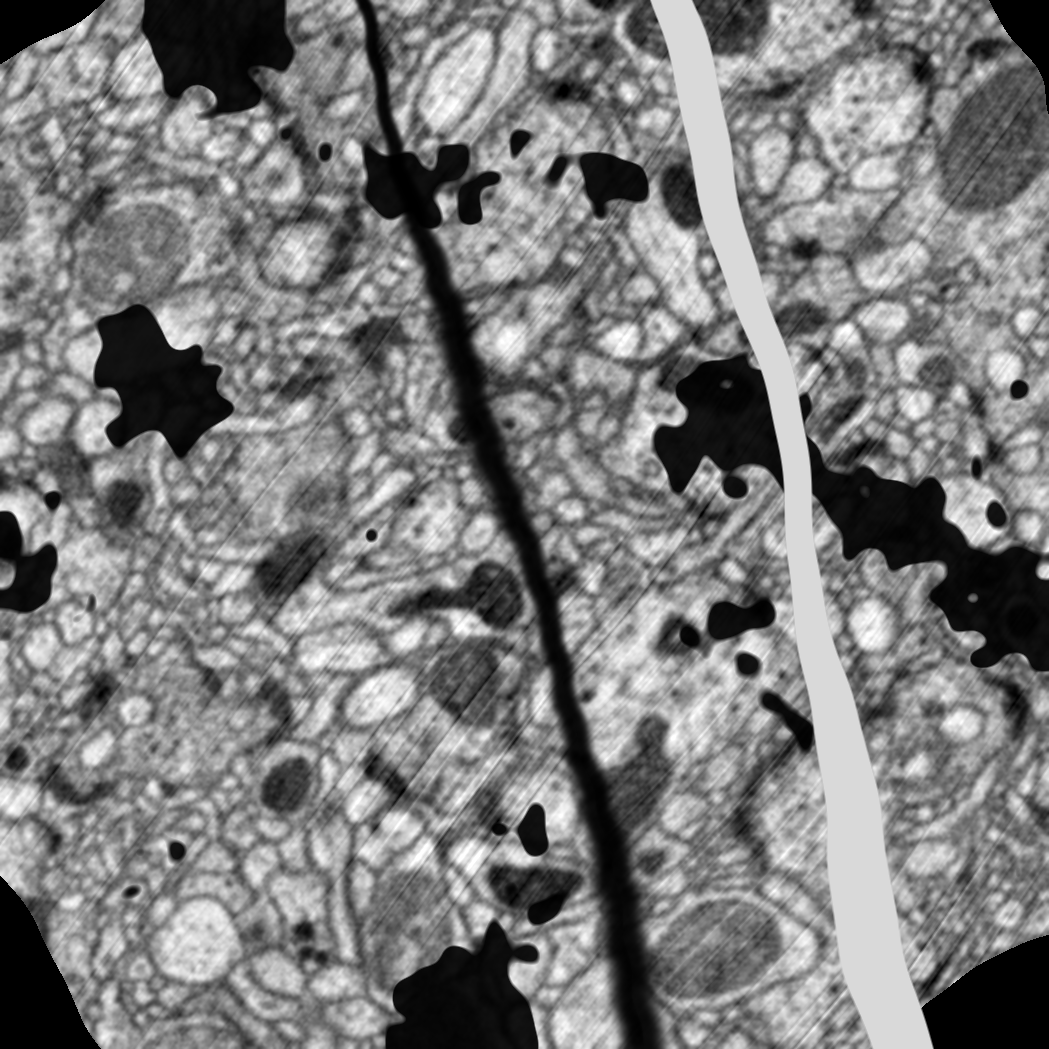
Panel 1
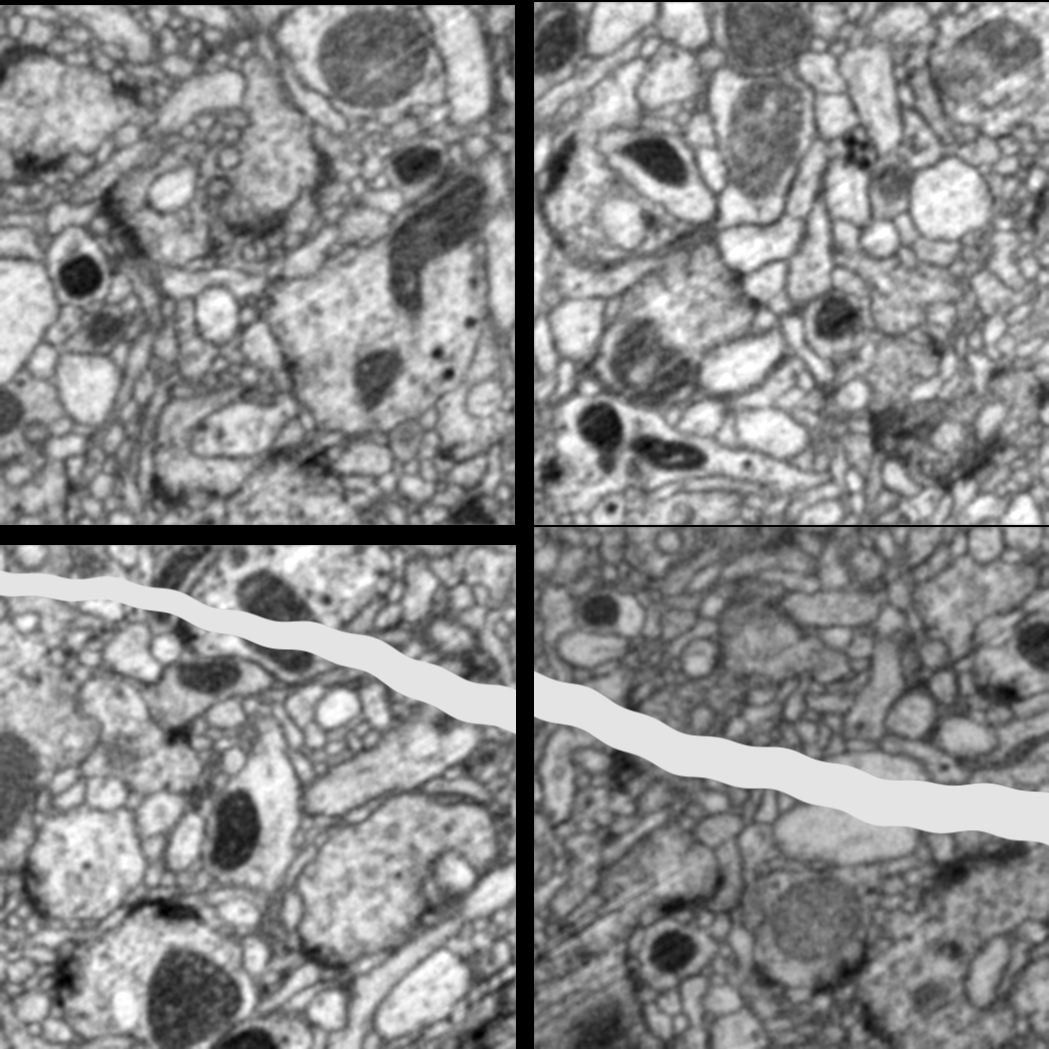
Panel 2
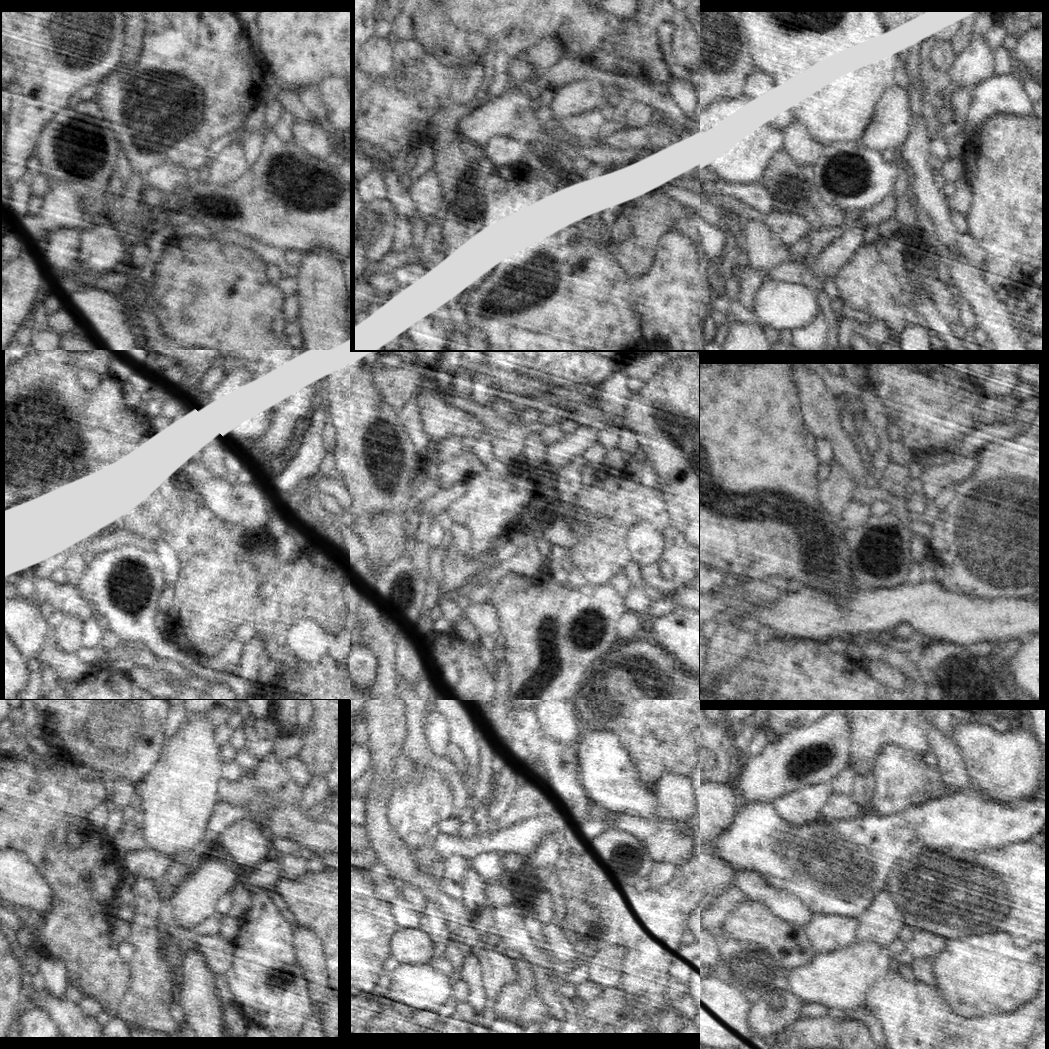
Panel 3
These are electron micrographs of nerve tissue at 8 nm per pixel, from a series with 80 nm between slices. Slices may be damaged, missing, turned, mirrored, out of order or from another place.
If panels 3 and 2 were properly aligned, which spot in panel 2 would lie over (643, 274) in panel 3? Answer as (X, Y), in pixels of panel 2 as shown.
(233, 467)

